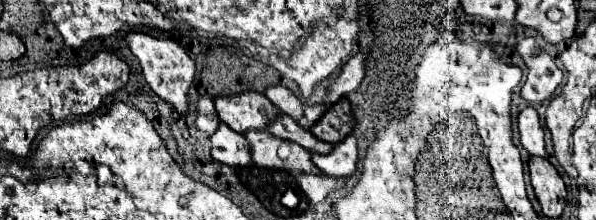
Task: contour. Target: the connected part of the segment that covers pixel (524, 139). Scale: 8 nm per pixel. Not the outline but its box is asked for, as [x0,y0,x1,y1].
[517,107,545,155]

